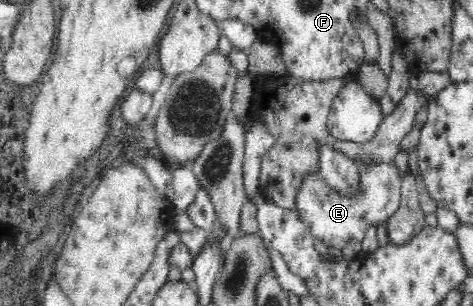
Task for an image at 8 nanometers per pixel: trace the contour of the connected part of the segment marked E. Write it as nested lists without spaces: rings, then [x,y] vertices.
[[[375,154],[357,155],[353,160],[356,162],[356,183],[352,190],[345,193],[336,190],[315,169],[300,174],[300,182],[292,196],[292,206],[311,234],[338,249],[352,240],[361,241],[368,230],[391,217],[400,206],[400,175],[393,161],[384,162],[382,158],[375,158]]]

